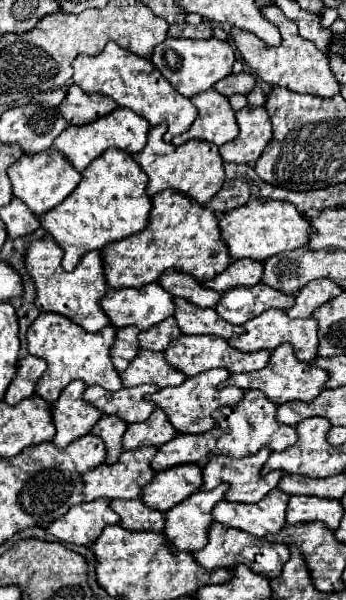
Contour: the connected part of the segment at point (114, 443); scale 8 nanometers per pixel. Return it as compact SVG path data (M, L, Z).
M101 417L93 429L91 429L91 435L99 435L105 443L105 449L107 449L107 459L105 463L111 465L119 459L119 453L123 451L121 447L121 439L123 439L123 433L127 429L127 423L119 421L119 417Z

